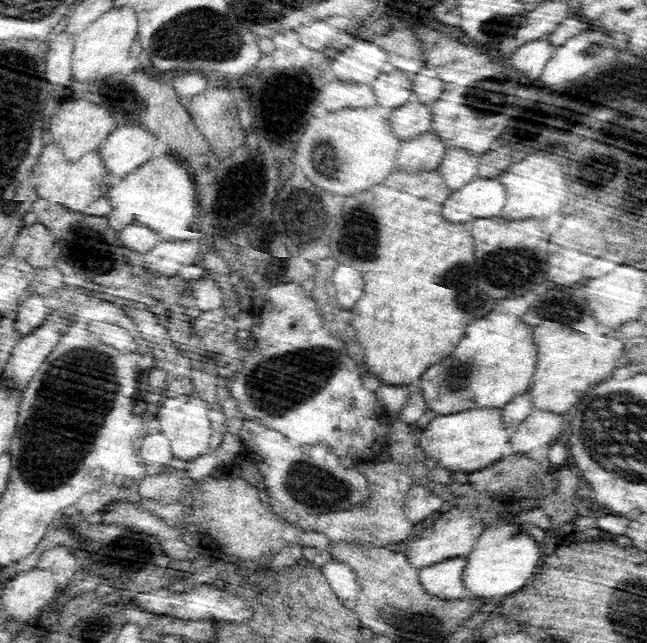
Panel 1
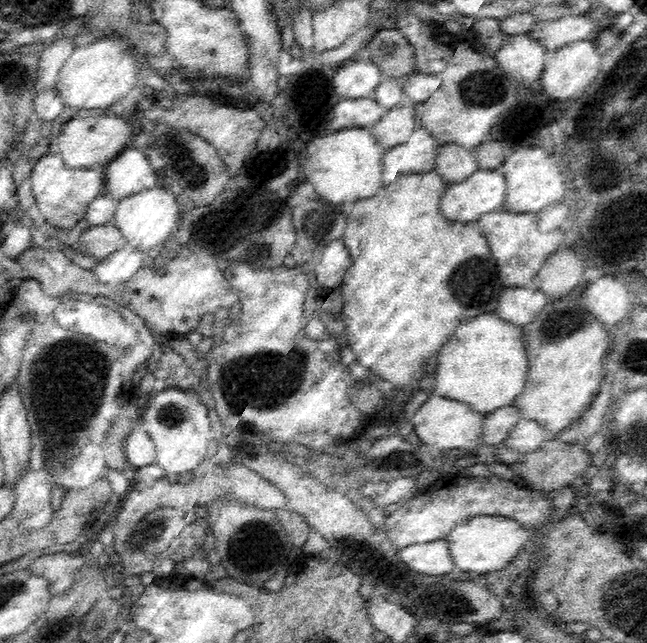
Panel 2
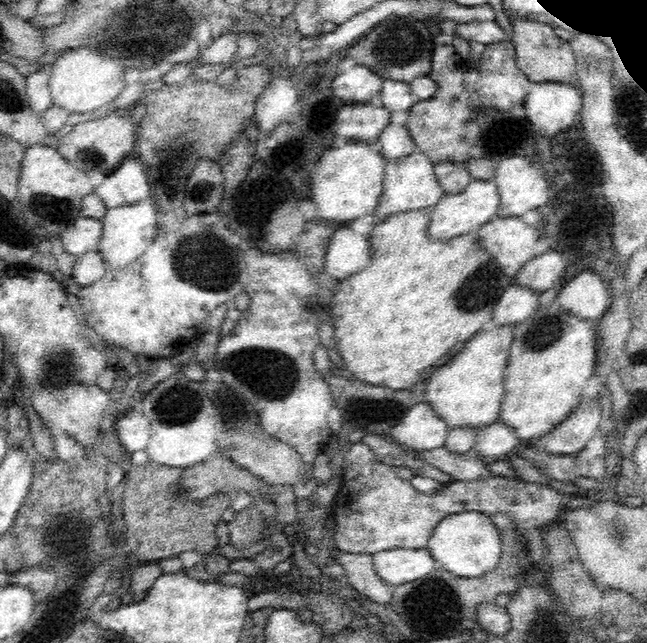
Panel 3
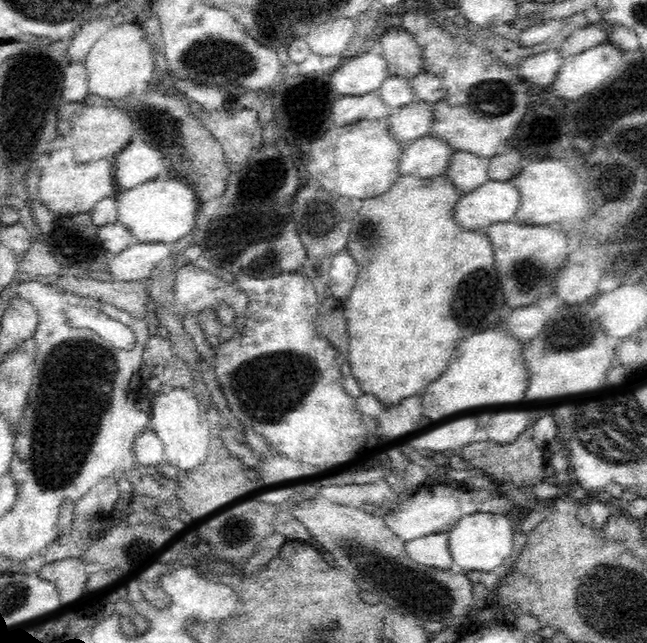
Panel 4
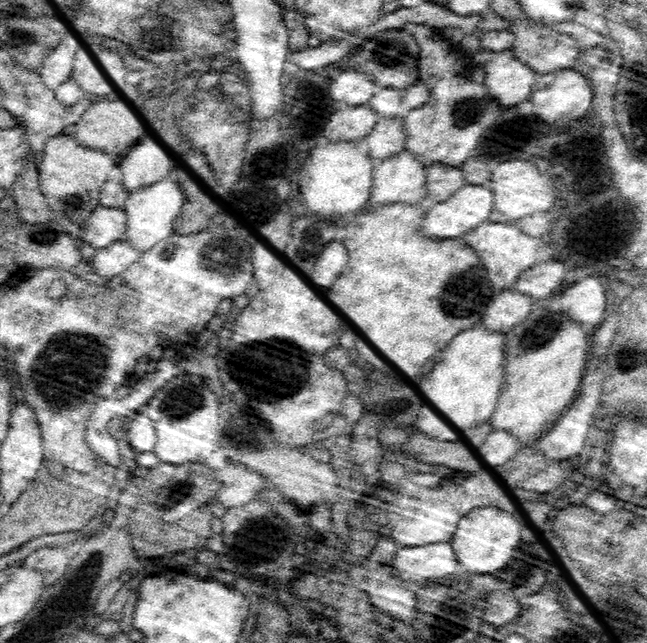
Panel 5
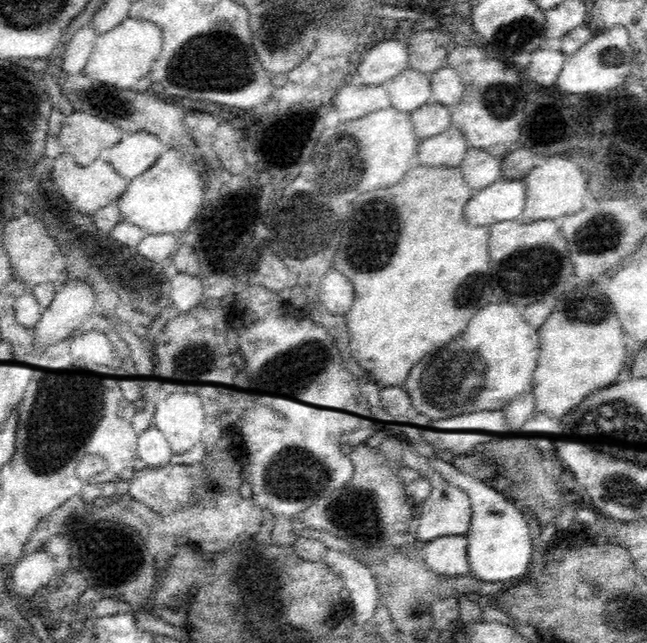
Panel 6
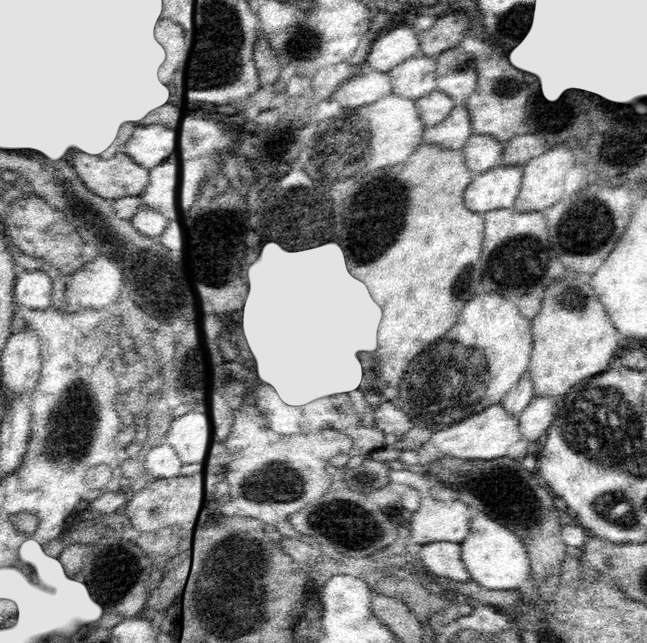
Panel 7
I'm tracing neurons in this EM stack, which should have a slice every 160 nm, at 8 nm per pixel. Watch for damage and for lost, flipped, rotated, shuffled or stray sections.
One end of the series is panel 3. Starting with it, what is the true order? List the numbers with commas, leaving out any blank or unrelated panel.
3, 5, 2, 4, 1, 6, 7

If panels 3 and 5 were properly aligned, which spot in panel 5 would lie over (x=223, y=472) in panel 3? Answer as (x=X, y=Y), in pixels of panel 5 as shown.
(x=225, y=469)

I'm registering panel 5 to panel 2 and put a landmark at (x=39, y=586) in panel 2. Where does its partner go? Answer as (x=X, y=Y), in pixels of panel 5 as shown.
(x=41, y=574)

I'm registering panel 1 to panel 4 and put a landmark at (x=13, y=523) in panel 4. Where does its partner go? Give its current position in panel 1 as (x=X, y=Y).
(x=8, y=517)

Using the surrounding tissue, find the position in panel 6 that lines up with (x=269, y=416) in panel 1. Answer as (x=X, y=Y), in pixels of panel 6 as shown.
(x=262, y=404)

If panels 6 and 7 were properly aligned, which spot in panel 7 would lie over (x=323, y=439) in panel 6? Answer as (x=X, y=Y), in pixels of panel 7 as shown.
(x=313, y=453)

